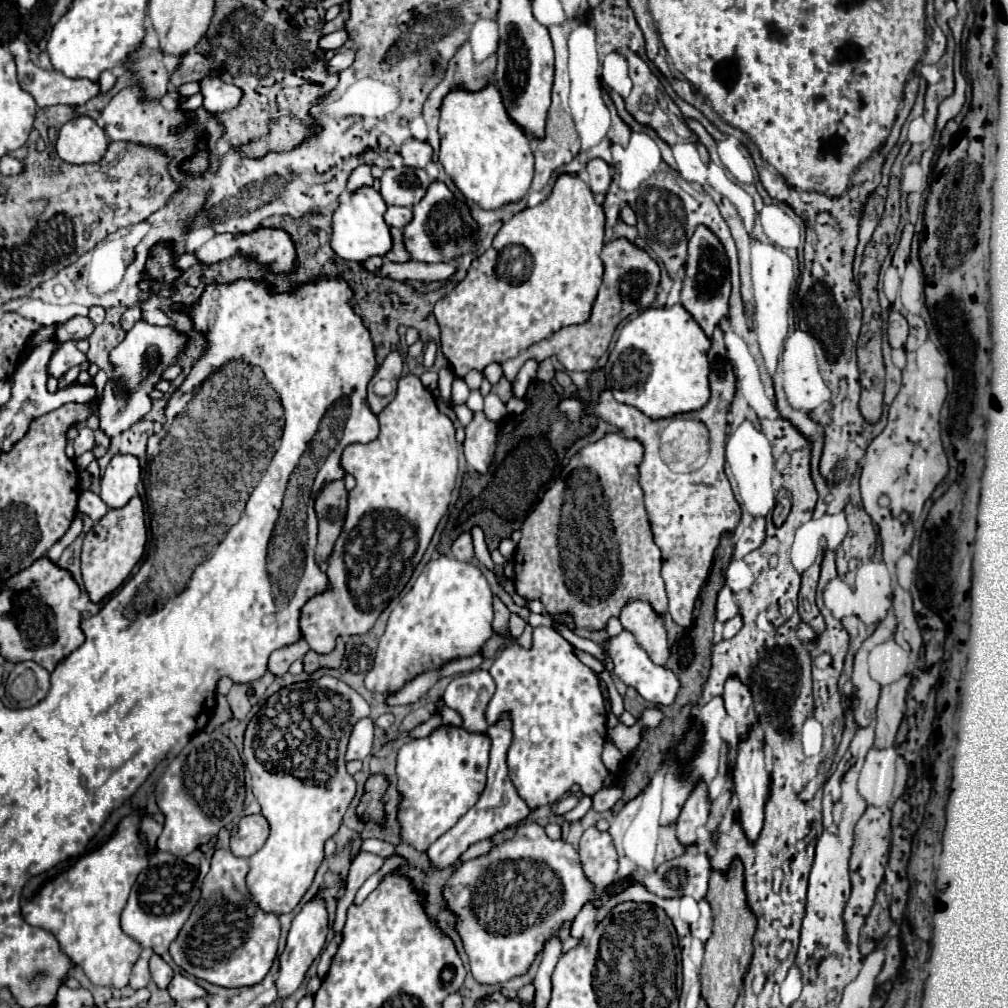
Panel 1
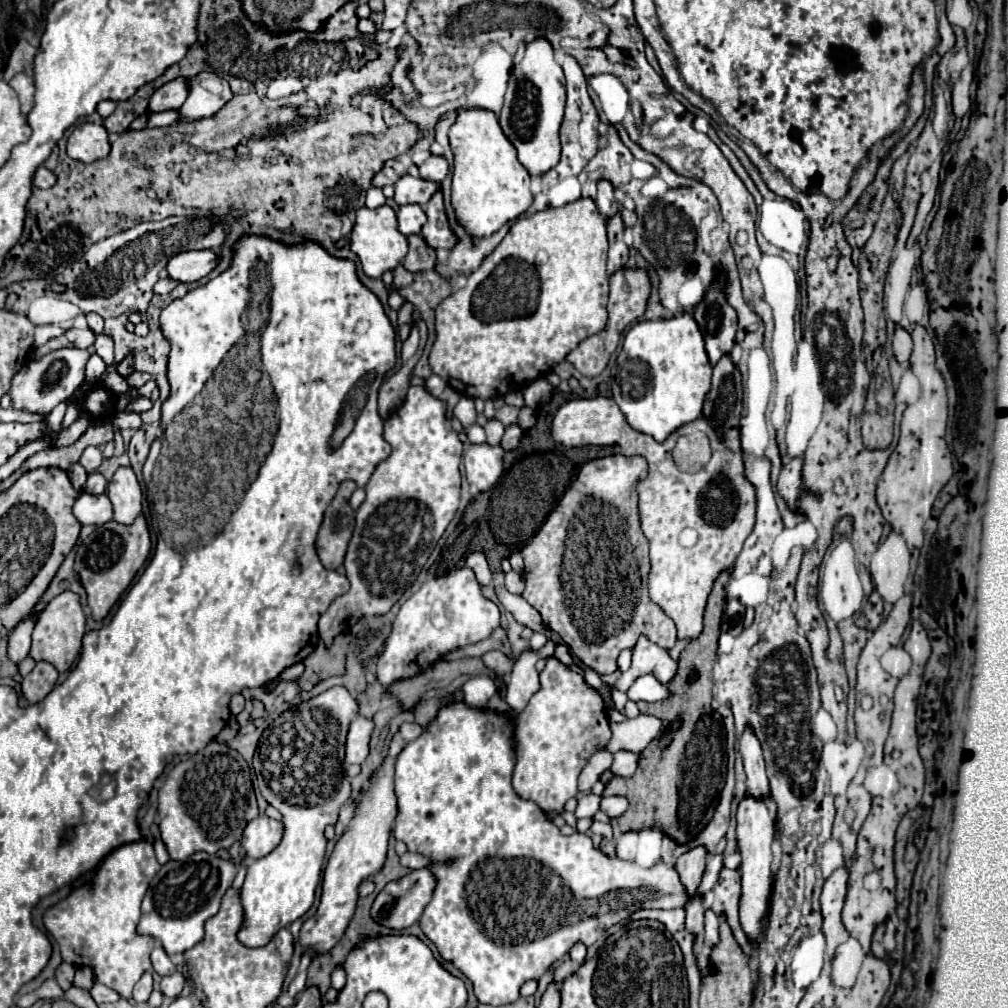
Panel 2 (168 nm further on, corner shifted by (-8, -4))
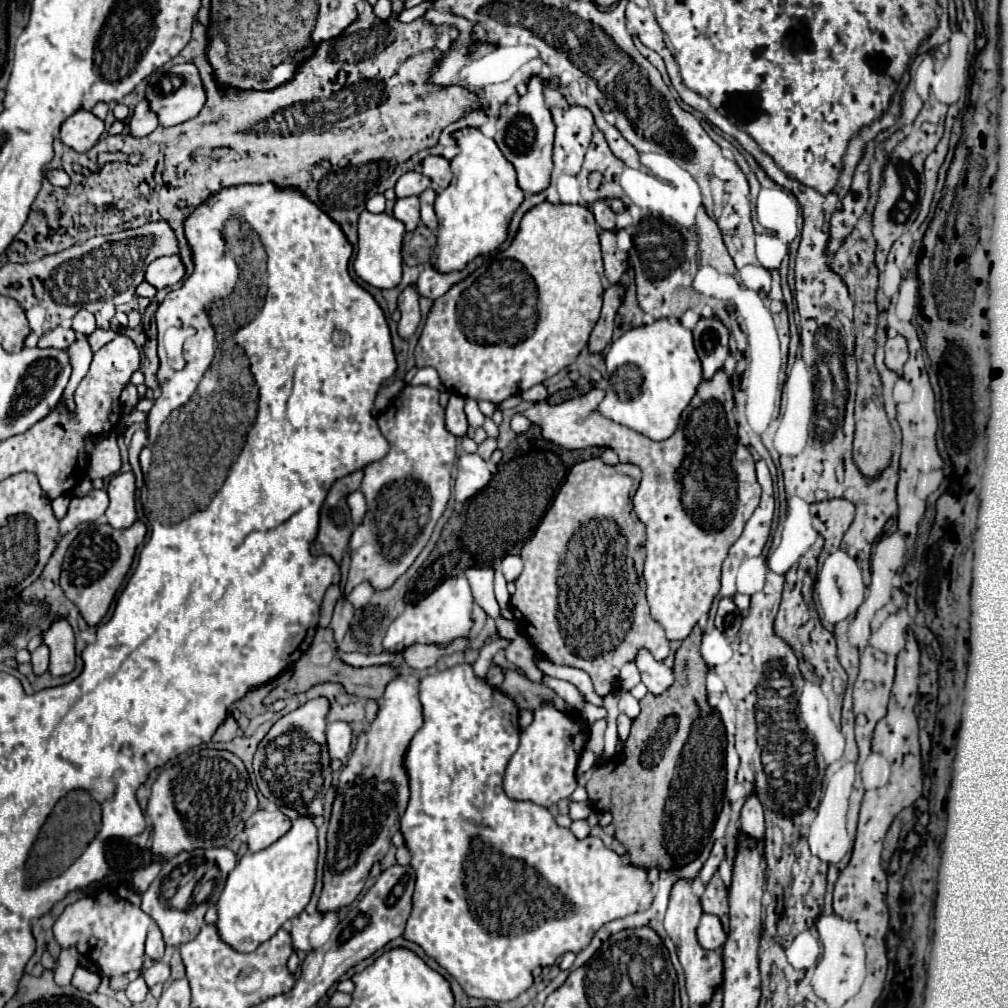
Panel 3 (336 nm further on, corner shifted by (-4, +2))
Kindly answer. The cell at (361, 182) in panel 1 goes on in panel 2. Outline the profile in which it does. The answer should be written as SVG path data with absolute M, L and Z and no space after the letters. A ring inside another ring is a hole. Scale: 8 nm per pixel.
M370 187L370 191L366 193L366 207L374 209L374 207L380 207L386 203L386 197L382 193L380 187Z

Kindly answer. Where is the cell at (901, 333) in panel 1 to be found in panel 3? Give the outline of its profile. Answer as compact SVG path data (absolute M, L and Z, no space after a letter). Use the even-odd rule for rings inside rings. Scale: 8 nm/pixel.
M896 335L896 337L888 337L886 341L886 367L890 371L896 371L900 373L904 363L908 361L908 347L906 347L906 339L902 335Z

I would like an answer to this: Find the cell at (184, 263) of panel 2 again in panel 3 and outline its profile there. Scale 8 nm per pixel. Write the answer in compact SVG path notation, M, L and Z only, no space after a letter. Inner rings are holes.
M170 255L170 257L160 257L160 259L152 261L146 267L144 281L156 289L164 289L164 287L178 283L182 277L184 277L184 265L182 265L180 257Z

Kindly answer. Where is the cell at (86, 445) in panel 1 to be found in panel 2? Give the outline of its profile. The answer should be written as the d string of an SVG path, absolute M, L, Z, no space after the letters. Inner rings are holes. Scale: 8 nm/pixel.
M96 445L86 447L84 453L82 453L82 457L80 457L80 463L82 463L82 467L84 467L88 473L96 471L96 469L100 467L100 463L102 463L102 453L100 453L100 449L98 449Z

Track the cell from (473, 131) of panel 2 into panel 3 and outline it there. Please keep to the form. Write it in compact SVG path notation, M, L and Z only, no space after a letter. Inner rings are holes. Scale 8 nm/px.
M478 129L454 133L460 153L452 159L452 183L438 193L438 253L434 267L438 273L462 271L478 255L496 251L508 237L508 225L514 211L524 201L524 193L516 183L514 167L504 159L492 139L486 139Z

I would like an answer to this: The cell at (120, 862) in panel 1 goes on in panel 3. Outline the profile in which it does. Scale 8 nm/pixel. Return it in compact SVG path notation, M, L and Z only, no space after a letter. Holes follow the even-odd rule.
M120 885L102 891L98 901L76 901L74 905L68 905L54 923L54 937L62 949L74 945L102 975L116 977L142 969L144 939L150 923L150 915L140 909L140 895L130 887Z

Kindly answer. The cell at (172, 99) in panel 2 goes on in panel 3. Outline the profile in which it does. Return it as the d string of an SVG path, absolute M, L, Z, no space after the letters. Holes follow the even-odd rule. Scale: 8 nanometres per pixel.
M140 101L136 105L136 111L134 111L128 127L130 127L132 137L146 137L158 127L158 117L148 109L146 101Z

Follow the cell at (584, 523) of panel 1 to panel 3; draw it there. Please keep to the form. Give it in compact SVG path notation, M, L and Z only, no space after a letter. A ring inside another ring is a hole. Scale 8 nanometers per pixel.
M602 459L576 463L552 507L546 511L534 537L524 545L524 569L514 581L516 593L510 597L510 607L522 635L528 633L534 649L554 665L568 665L590 675L594 691L606 697L618 689L618 675L624 663L636 661L640 649L648 649L656 661L668 657L670 641L664 629L650 617L646 605L646 583L642 565L646 557L646 527L634 513L632 497L640 485L642 473L636 465L620 463L608 467Z

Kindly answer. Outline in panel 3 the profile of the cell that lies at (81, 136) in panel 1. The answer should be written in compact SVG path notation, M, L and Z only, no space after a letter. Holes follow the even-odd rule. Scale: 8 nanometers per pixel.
M80 109L72 113L60 127L60 139L74 151L88 151L104 133L104 123L92 111Z

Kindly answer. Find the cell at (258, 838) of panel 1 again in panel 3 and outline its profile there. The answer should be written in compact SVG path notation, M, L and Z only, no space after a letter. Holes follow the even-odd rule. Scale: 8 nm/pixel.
M258 809L248 821L246 821L246 837L248 837L248 847L250 851L262 851L276 843L282 835L288 833L292 821L280 811L266 811Z

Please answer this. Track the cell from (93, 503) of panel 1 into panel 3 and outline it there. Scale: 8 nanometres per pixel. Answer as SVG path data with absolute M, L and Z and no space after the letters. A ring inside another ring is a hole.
M96 489L92 491L88 497L72 497L68 515L60 521L60 537L66 535L68 531L72 531L76 525L80 525L82 521L96 521L104 515L108 505L108 495L106 489Z

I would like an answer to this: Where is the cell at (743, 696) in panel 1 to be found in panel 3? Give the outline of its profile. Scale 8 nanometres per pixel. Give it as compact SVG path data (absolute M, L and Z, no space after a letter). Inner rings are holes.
M754 795L748 797L748 801L742 807L740 833L754 839L758 843L758 847L764 841L764 815L762 815L762 807Z

